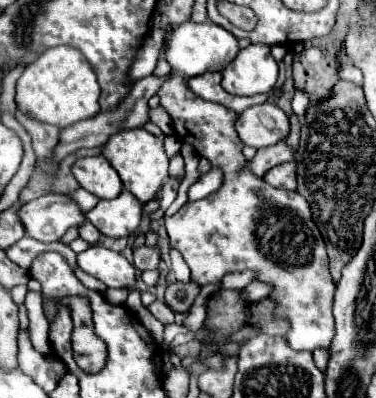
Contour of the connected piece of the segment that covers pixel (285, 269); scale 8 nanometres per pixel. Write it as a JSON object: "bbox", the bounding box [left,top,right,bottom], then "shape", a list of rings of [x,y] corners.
{"bbox":[157,76,335,352],"shape":[[[173,76],[171,80],[167,80],[157,94],[161,98],[161,106],[173,118],[175,138],[179,142],[191,144],[199,156],[207,158],[213,168],[221,168],[223,172],[223,184],[217,192],[193,204],[185,204],[175,216],[165,218],[171,248],[183,254],[187,266],[191,268],[191,280],[199,286],[207,286],[207,284],[219,284],[221,278],[229,272],[253,270],[257,274],[257,280],[271,286],[269,298],[277,304],[273,316],[289,320],[291,324],[289,332],[285,334],[287,344],[293,350],[311,350],[311,352],[317,348],[329,350],[331,340],[335,336],[335,318],[333,318],[335,284],[327,266],[325,242],[311,218],[311,208],[305,202],[305,198],[299,196],[297,192],[287,192],[281,188],[277,190],[265,178],[255,176],[251,170],[245,168],[247,160],[241,152],[243,144],[233,128],[237,120],[235,112],[227,110],[223,104],[207,102],[191,94],[185,88],[185,80],[181,76]]]}

